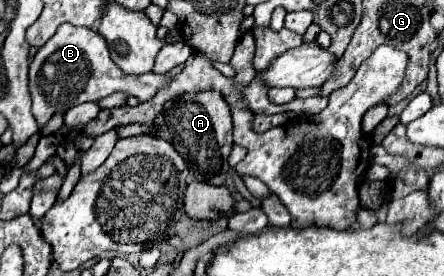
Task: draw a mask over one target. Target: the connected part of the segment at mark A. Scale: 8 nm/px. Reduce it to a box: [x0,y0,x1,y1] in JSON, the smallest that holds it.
[120,90,234,186]

